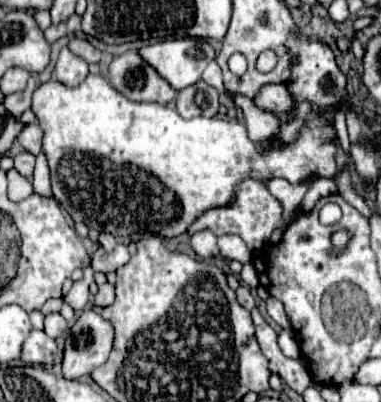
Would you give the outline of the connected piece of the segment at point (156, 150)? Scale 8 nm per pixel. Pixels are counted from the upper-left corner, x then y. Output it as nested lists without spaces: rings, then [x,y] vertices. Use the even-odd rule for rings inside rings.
[[[290,38],[286,46],[300,56],[300,62],[292,70],[288,82],[290,92],[300,102],[296,116],[284,126],[284,148],[258,150],[246,134],[246,126],[220,118],[182,118],[174,108],[156,102],[132,102],[124,98],[106,78],[100,74],[88,74],[86,80],[74,88],[64,86],[58,80],[48,80],[34,90],[32,112],[44,132],[42,152],[48,158],[52,174],[52,194],[60,206],[72,216],[74,222],[84,222],[98,232],[110,232],[114,236],[130,236],[132,232],[152,232],[158,236],[178,236],[208,208],[226,206],[232,202],[234,186],[244,176],[268,180],[282,176],[290,182],[298,182],[306,176],[334,178],[338,166],[334,160],[336,132],[330,126],[330,118],[320,112],[330,112],[344,104],[346,76],[336,66],[332,50],[308,38]]]

